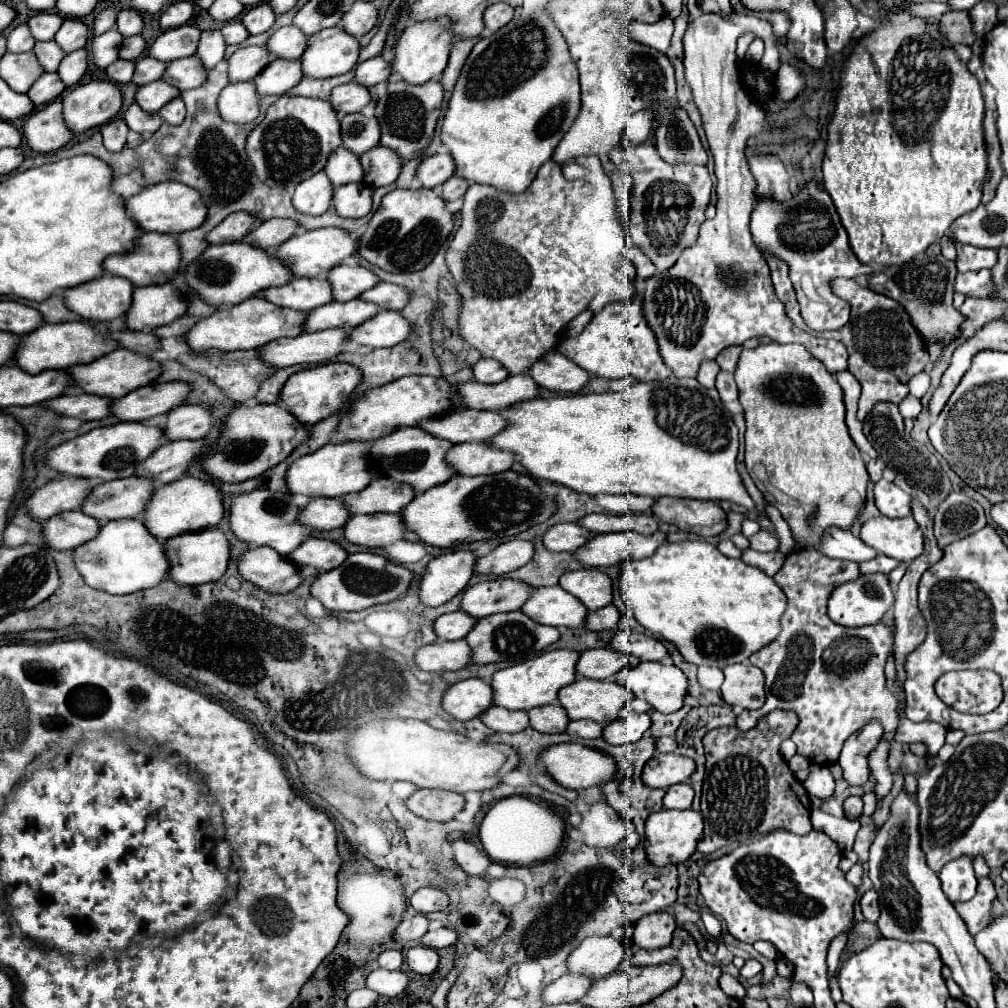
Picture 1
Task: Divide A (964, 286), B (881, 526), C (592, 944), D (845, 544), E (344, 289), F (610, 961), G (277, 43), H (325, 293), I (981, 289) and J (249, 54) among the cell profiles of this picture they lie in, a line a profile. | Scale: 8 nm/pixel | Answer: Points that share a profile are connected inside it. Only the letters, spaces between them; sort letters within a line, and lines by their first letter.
A I
B
C F
D
E
G
H
J

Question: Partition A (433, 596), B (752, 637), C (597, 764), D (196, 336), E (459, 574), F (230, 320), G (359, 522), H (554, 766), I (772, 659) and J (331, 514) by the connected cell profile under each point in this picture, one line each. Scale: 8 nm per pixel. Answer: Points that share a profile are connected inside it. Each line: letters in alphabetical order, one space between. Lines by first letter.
A E
B
C H
D F
G
I
J

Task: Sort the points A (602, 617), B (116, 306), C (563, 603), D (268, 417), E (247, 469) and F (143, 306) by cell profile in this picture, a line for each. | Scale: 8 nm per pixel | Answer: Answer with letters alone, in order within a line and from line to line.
A
B
C
D E
F

